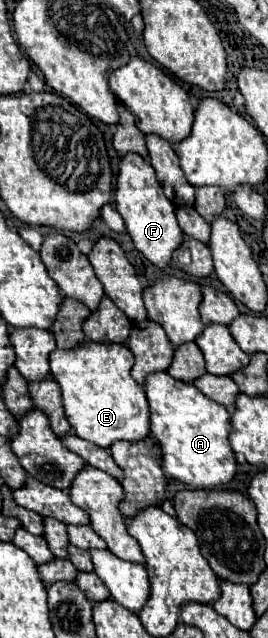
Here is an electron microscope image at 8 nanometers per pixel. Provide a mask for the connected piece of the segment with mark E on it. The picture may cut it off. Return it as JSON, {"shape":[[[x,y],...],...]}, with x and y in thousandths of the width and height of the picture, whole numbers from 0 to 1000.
{"shape":[[[313,536],[269,549],[201,549],[187,555],[187,580],[231,608],[246,655],[284,683],[410,702],[440,690],[530,690],[560,683],[560,639],[537,608],[500,599],[485,580],[500,555],[463,539]]]}

